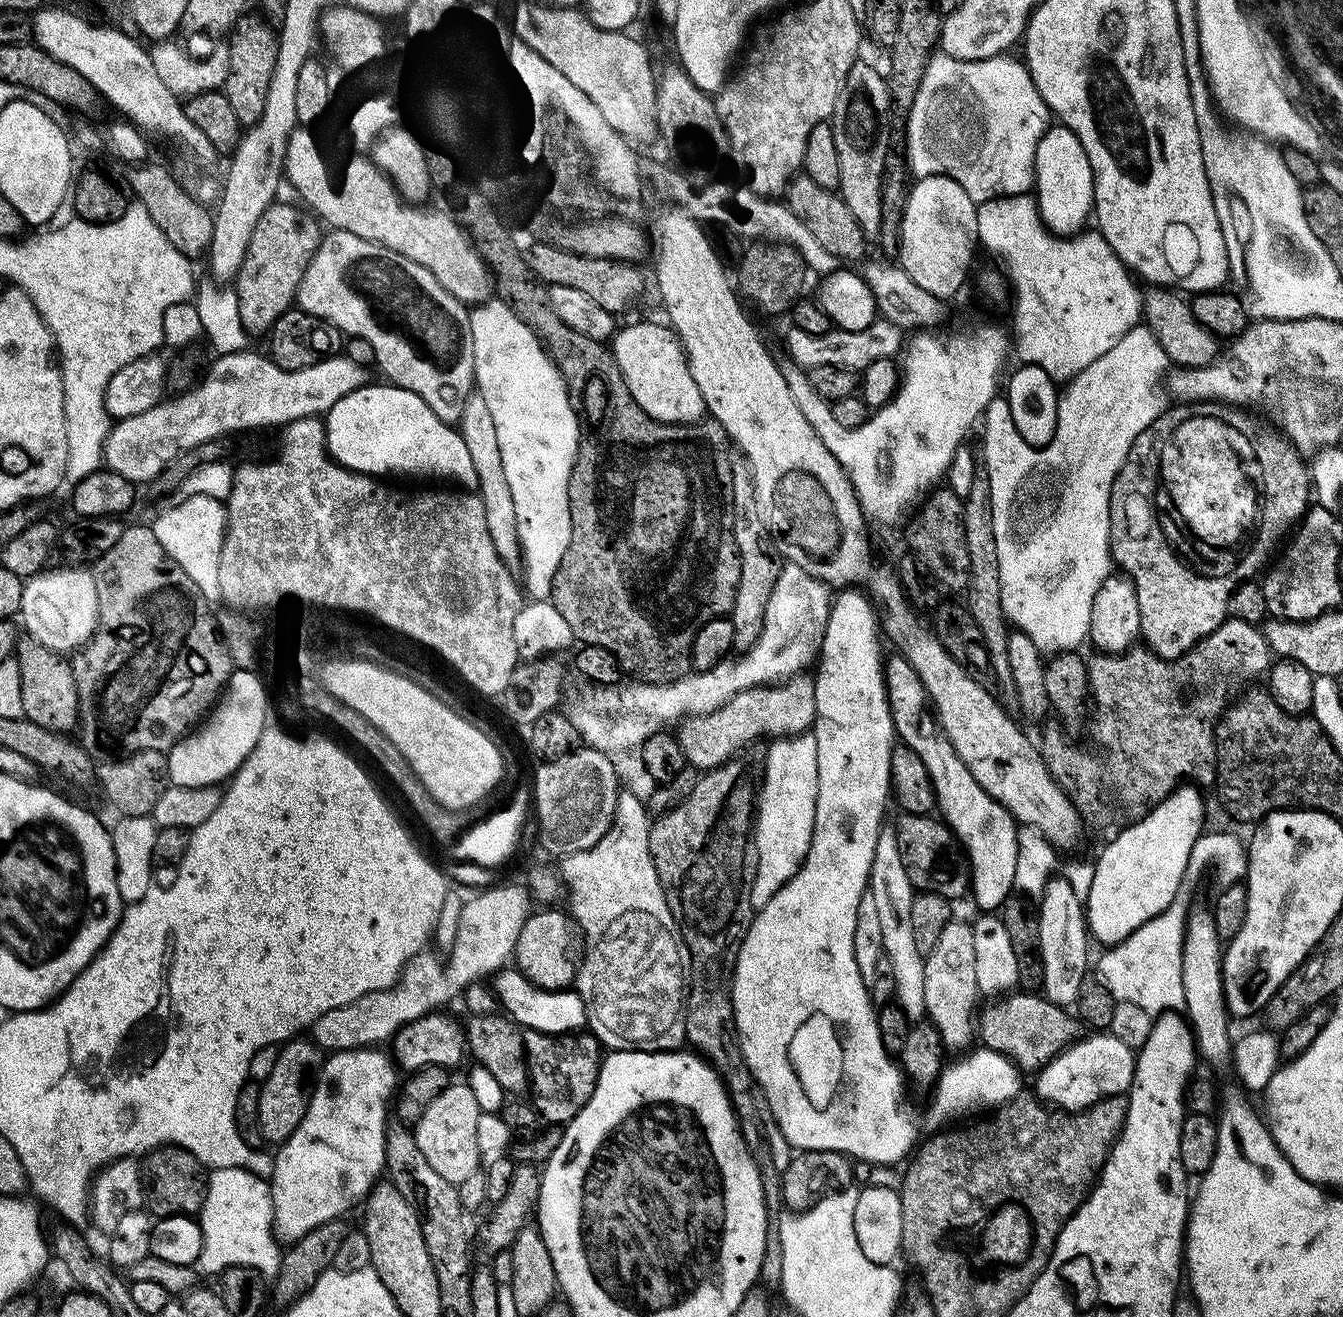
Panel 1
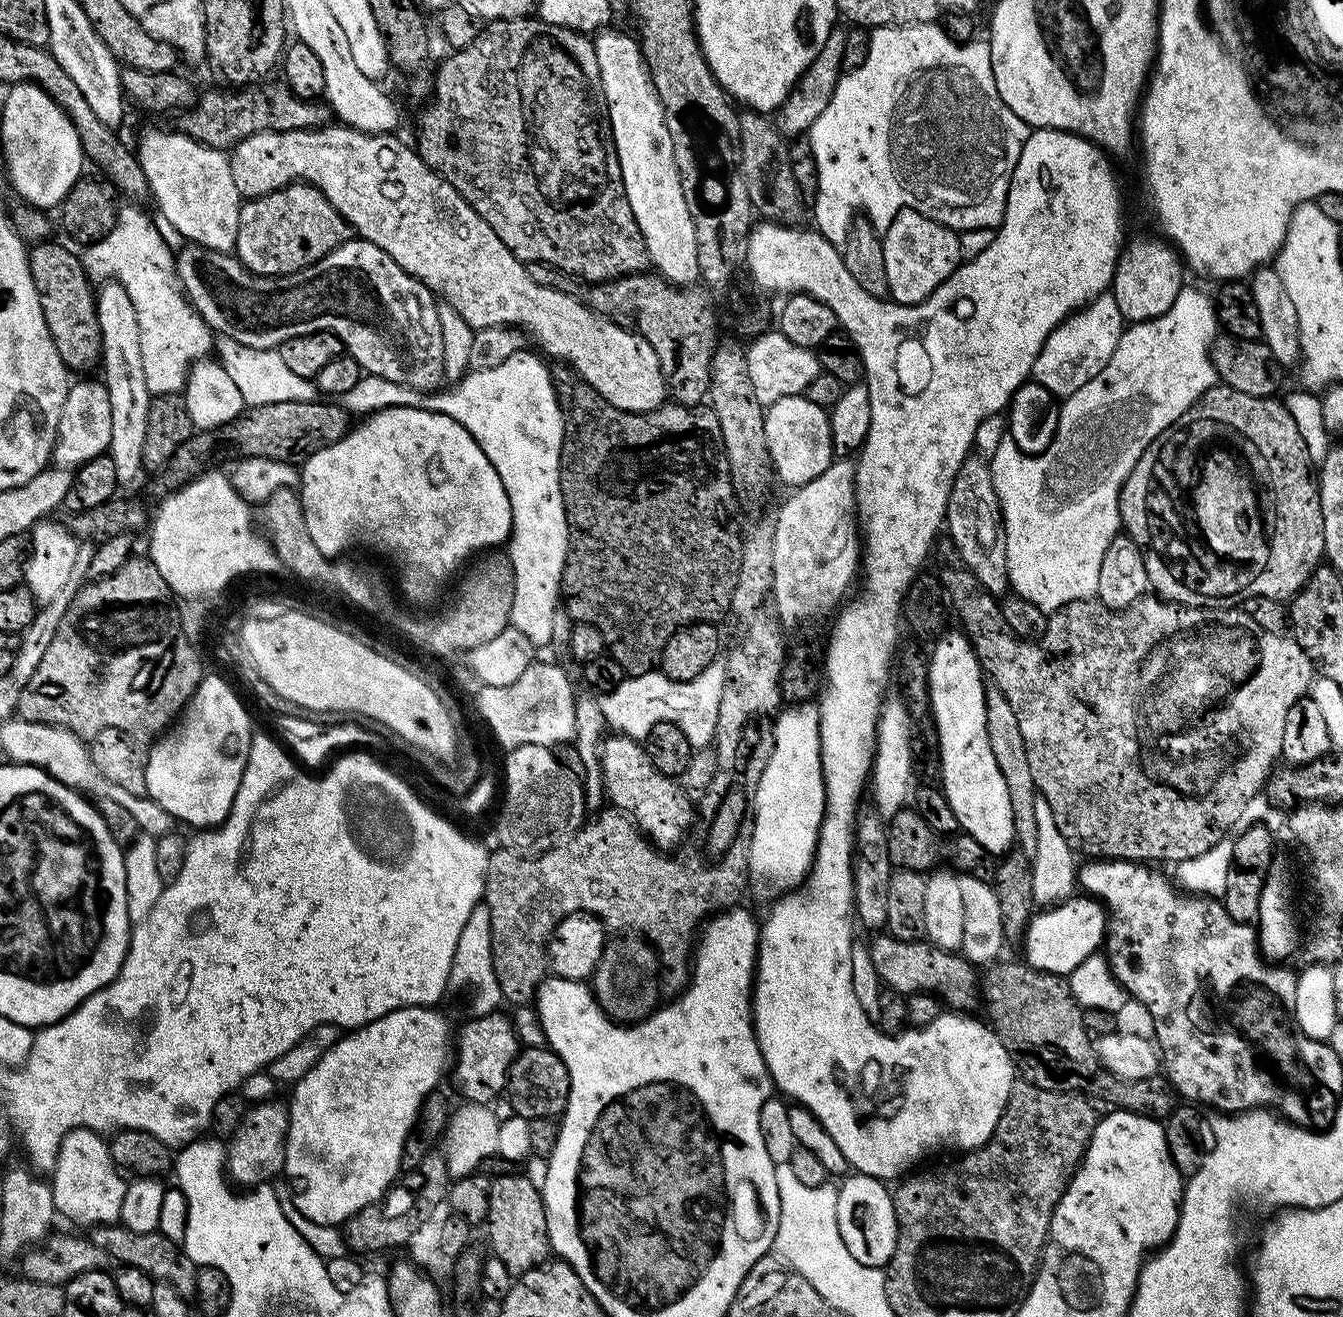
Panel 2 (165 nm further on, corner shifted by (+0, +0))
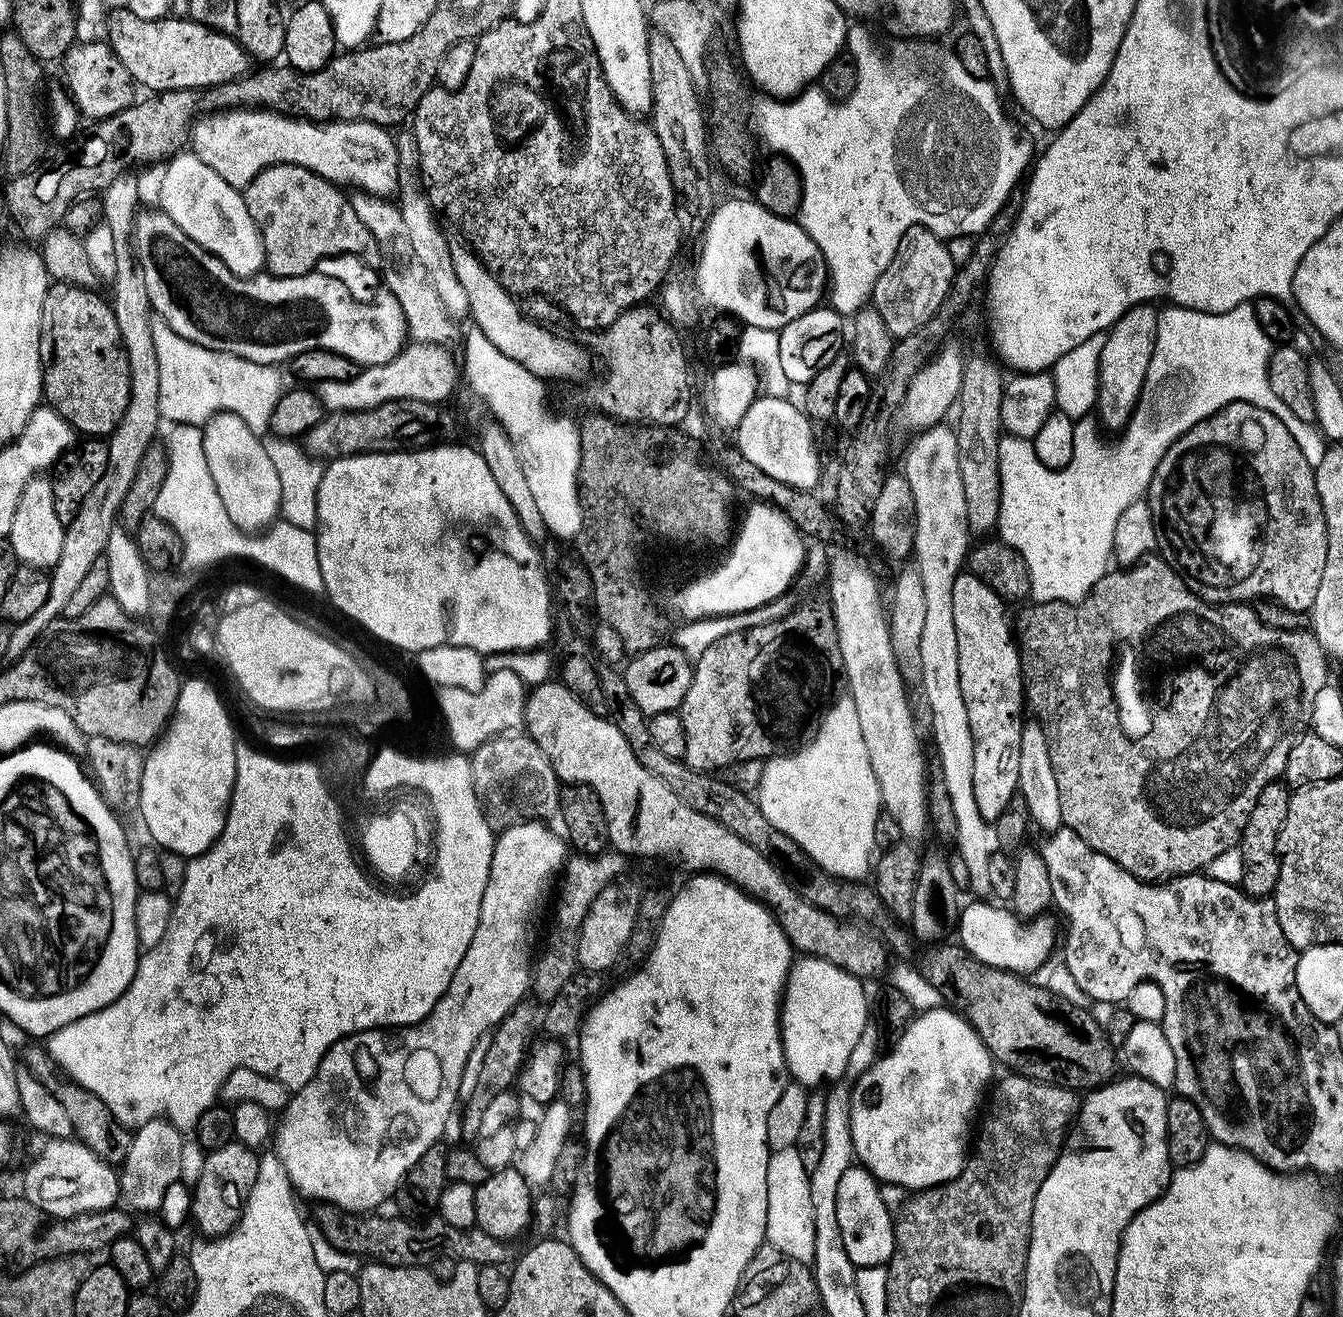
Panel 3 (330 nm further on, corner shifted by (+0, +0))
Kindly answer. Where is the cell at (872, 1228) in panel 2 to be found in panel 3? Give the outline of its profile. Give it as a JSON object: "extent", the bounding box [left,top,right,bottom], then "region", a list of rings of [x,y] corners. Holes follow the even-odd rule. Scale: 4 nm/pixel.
{"extent":[837,1166,896,1269],"region":[[[851,1166],[842,1174],[841,1182],[838,1184],[837,1194],[837,1218],[841,1228],[842,1240],[845,1243],[846,1253],[856,1265],[857,1269],[879,1268],[887,1265],[892,1258],[892,1251],[896,1249],[896,1229],[894,1227],[894,1216],[883,1202],[880,1193],[881,1185],[875,1176],[863,1166]]]}

